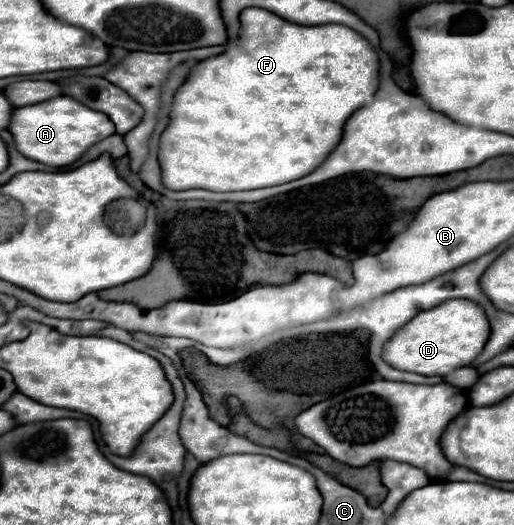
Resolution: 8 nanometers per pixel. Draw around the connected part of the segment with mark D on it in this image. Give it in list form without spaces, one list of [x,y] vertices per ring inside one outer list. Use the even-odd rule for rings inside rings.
[[[447,300],[437,308],[419,312],[407,326],[399,328],[399,332],[385,342],[381,358],[397,370],[417,372],[423,376],[445,376],[447,372],[475,360],[487,338],[489,322],[477,304],[471,304],[469,300]]]

